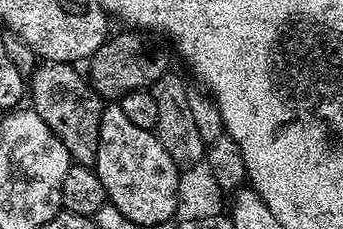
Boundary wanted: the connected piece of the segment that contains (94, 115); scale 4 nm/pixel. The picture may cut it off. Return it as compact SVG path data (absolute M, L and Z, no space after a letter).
M42 62L28 80L27 95L33 98L32 109L37 111L50 127L51 133L68 149L70 160L84 167L93 167L97 162L99 125L106 104L100 93L93 90L92 82L77 70L72 63Z

